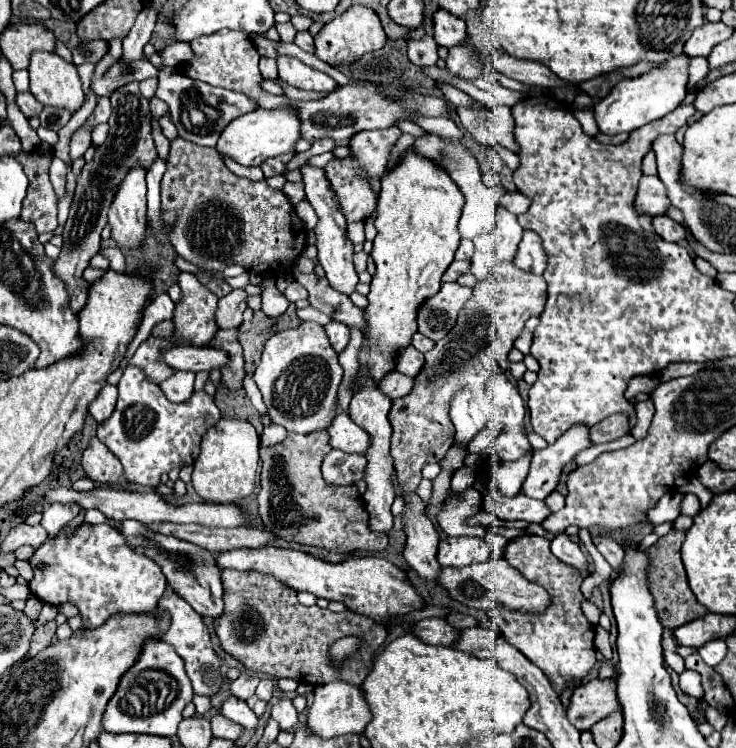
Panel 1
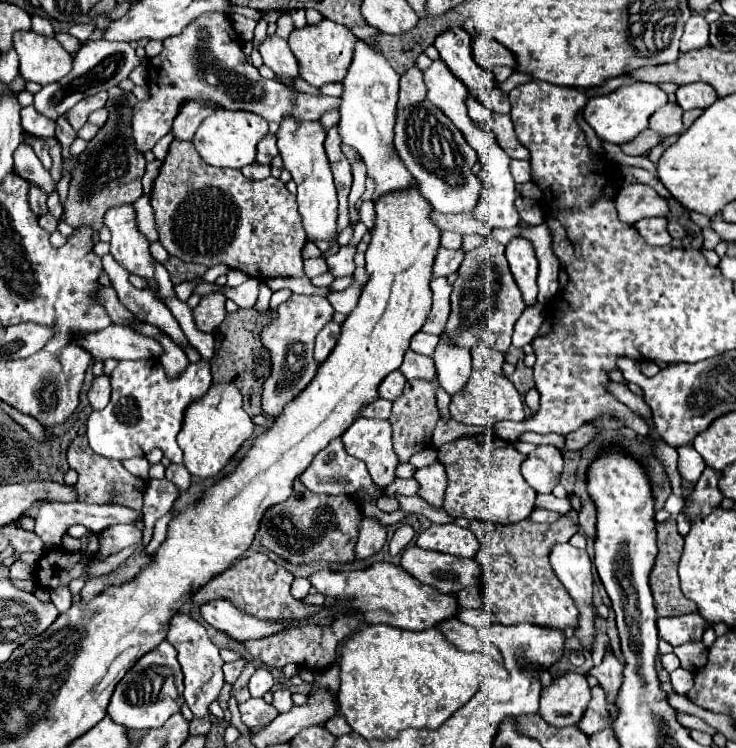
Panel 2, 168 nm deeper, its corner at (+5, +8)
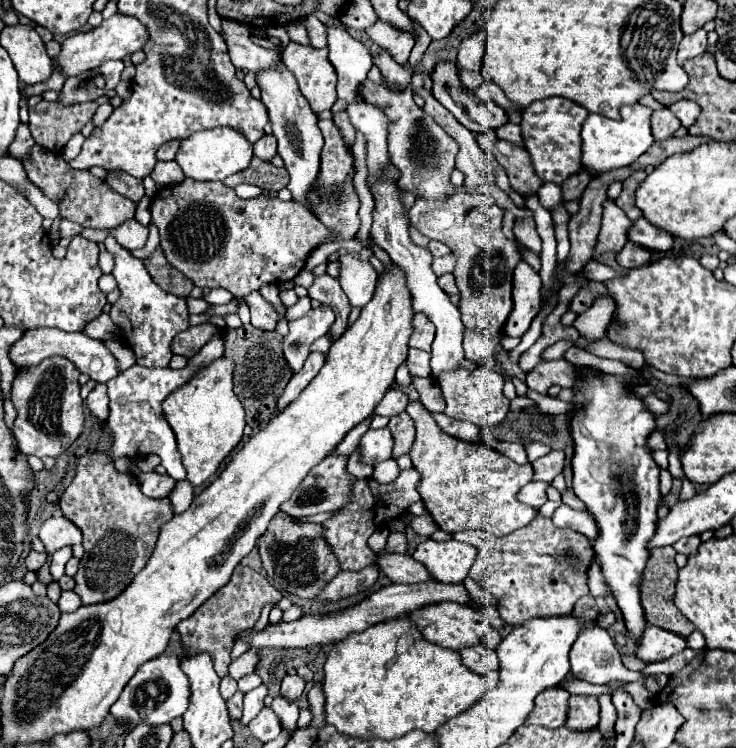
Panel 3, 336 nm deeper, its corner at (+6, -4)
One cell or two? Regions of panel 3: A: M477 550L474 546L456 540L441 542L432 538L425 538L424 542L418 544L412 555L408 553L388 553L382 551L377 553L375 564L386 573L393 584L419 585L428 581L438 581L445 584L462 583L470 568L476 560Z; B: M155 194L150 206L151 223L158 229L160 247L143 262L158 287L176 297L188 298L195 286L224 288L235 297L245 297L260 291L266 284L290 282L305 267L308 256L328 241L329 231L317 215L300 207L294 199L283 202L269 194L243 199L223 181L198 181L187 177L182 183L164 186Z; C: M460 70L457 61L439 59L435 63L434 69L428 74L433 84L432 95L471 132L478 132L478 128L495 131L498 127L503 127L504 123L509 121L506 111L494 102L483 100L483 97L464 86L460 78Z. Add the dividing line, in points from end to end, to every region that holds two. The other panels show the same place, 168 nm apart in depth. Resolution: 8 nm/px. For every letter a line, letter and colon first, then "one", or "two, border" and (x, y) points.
A: two, border (411, 557), (420, 562), (435, 580)
B: two, border (160, 246), (165, 259), (179, 269), (195, 285)
C: one

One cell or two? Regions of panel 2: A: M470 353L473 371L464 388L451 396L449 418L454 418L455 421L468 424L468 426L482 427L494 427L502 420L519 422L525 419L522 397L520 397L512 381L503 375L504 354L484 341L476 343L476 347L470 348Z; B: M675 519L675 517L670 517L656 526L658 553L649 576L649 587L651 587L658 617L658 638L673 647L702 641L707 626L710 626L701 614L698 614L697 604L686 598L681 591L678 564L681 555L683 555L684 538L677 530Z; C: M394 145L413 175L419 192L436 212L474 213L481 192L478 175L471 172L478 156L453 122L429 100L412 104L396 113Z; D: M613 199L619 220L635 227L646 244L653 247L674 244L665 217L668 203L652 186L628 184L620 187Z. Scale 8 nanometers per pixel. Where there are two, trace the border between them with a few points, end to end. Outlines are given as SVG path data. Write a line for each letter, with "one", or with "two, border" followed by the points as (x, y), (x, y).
A: two, border (473, 369), (488, 368), (502, 375)
B: two, border (697, 612), (677, 615), (658, 617)
C: one
D: two, border (664, 217), (660, 215), (645, 217), (631, 224)

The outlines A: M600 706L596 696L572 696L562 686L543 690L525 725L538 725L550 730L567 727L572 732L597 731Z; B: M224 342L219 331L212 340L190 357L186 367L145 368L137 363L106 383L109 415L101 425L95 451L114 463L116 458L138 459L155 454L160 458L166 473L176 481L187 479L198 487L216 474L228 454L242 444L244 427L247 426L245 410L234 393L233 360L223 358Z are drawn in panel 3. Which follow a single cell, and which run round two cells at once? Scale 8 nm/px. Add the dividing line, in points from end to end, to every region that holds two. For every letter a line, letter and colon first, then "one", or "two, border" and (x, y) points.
A: two, border (573, 696), (568, 703), (565, 726)
B: two, border (222, 358), (205, 366), (162, 403), (162, 411), (175, 436), (187, 478)

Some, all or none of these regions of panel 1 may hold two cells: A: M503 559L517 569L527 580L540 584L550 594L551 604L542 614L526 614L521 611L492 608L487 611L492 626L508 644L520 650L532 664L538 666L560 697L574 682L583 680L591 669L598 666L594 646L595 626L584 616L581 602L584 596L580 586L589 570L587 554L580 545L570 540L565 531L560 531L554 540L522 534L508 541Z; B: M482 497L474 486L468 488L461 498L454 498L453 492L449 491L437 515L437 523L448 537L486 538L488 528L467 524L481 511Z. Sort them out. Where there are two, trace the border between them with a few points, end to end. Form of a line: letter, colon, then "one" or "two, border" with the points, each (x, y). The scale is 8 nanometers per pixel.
A: two, border (551, 542), (550, 550), (558, 558), (569, 566), (585, 572)
B: one

